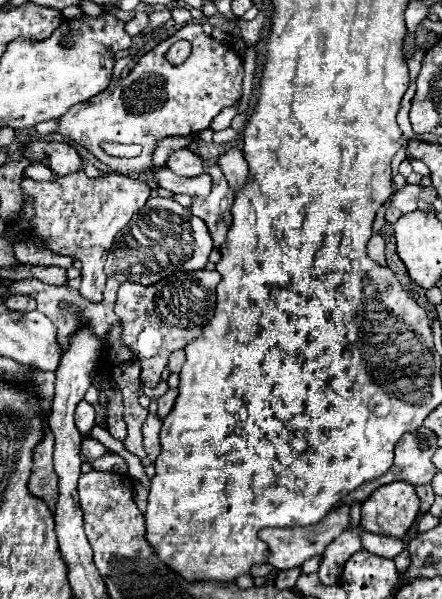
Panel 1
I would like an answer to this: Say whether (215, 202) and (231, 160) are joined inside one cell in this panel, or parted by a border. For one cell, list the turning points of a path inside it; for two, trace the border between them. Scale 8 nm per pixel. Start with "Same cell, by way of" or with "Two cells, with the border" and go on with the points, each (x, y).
Two cells, with the border (217, 163), (218, 167), (220, 167), (220, 169), (222, 170), (224, 177), (226, 177), (226, 181), (228, 182), (230, 189), (233, 189), (235, 192)

